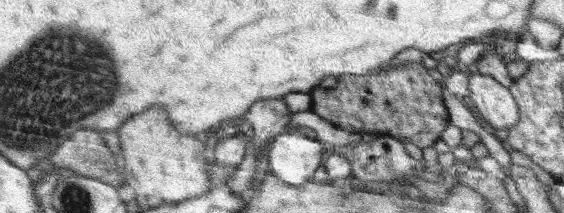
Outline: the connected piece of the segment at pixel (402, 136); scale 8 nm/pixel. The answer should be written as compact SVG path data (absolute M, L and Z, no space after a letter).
M408 61L363 76L343 74L339 79L336 87L326 89L318 86L309 91L312 101L311 111L321 118L331 121L338 128L350 131L350 133L368 133L378 136L385 134L398 139L398 141L408 141L408 143L424 149L432 147L448 126L448 111L444 107L442 89L422 63Z

